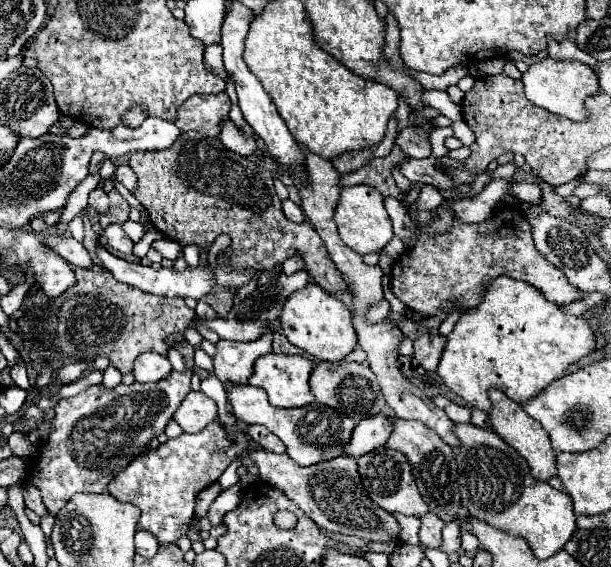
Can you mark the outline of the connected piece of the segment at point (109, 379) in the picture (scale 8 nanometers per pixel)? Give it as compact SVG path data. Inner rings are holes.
M108 367L106 371L104 371L104 381L102 381L102 387L106 387L106 389L114 389L116 385L120 385L120 371L116 371L116 367Z

